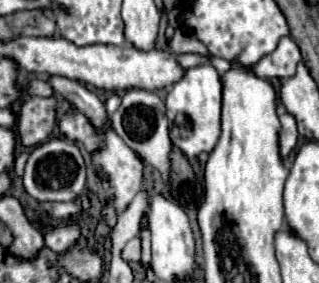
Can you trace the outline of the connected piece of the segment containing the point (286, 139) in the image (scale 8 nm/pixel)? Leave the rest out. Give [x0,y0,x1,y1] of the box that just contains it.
[279,113,297,159]

